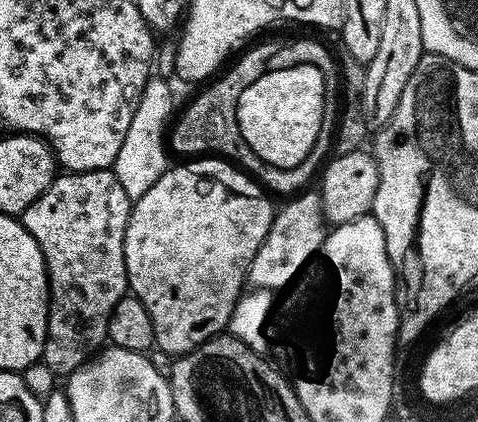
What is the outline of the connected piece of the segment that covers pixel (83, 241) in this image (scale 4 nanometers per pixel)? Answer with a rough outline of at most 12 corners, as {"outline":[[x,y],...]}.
{"outline":[[58,175],[19,217],[49,275],[43,361],[68,377],[130,291],[129,195]]}

